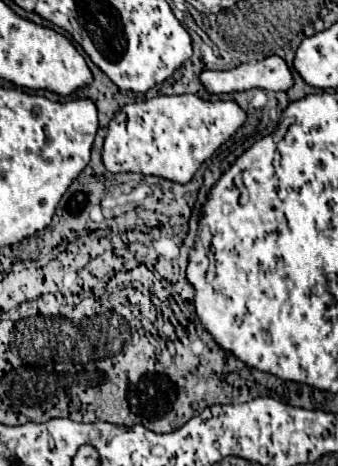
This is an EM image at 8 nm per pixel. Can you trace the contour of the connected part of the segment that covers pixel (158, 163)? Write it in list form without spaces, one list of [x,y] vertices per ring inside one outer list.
[[[193,94],[159,95],[125,105],[107,127],[103,165],[111,173],[145,173],[185,185],[245,121],[247,113],[237,103],[206,101]]]

